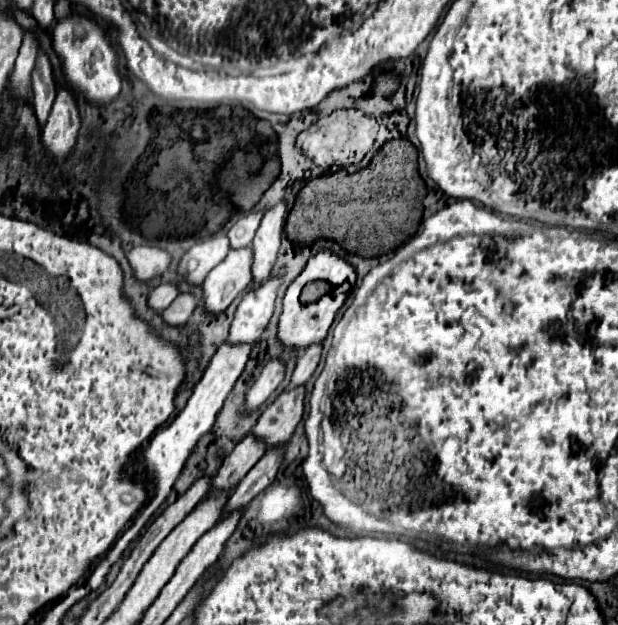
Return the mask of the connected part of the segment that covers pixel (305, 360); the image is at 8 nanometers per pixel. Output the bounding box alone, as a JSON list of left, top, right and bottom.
[286,344,322,390]

